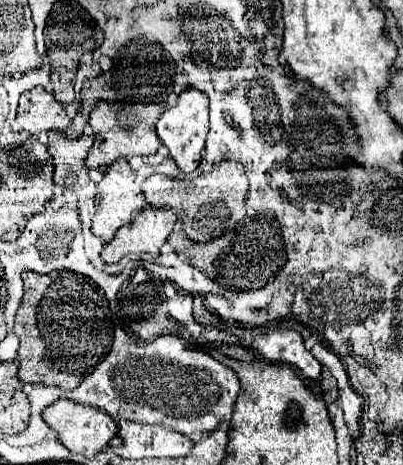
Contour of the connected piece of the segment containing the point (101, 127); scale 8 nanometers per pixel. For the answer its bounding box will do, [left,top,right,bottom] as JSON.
[86,101,166,173]

